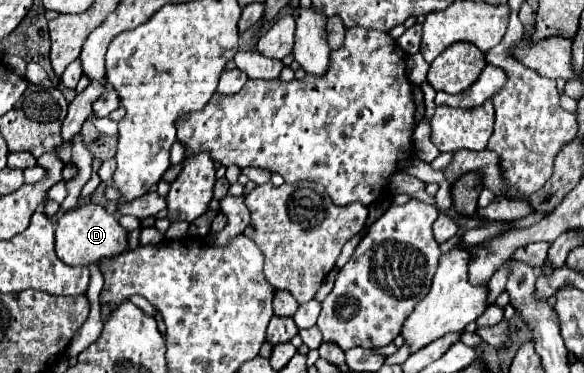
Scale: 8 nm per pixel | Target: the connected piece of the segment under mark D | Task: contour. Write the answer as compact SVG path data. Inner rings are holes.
M86 204L66 212L56 224L56 254L68 266L96 264L100 258L118 256L128 248L128 230L122 228L116 216L108 214L102 206Z

